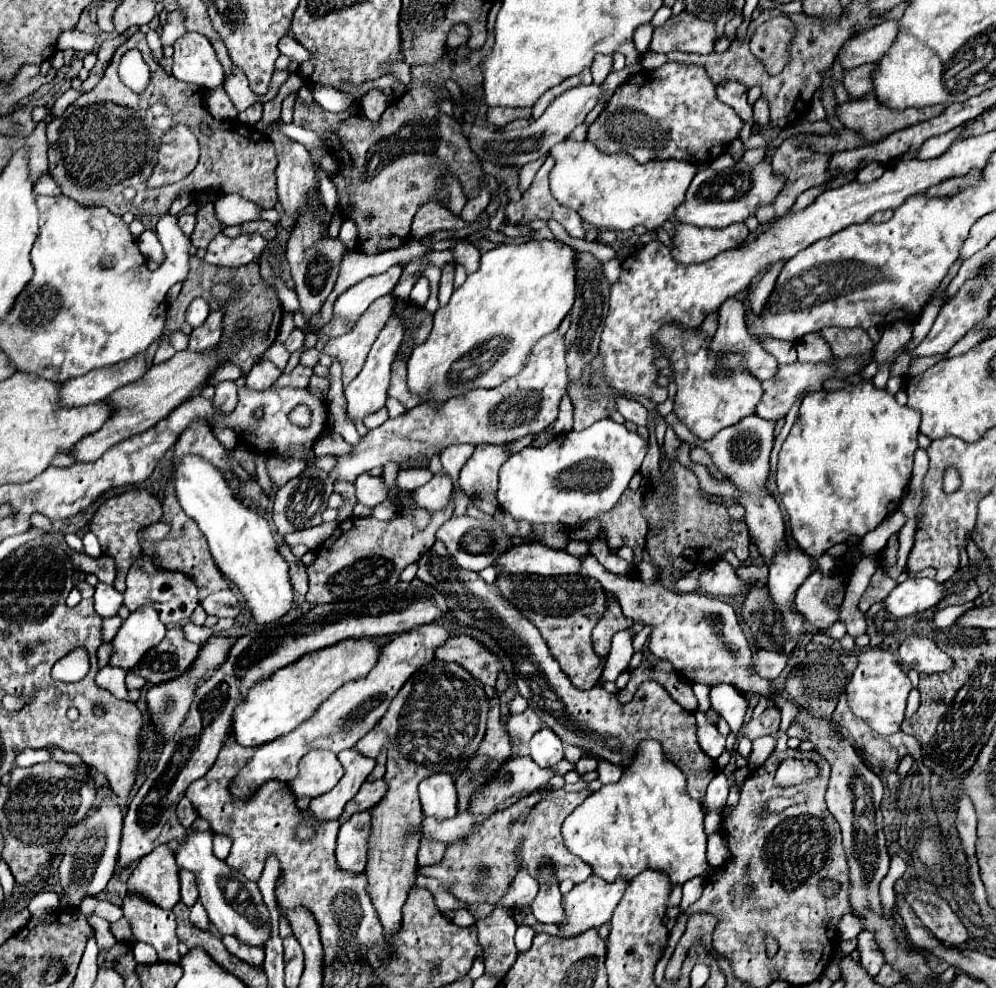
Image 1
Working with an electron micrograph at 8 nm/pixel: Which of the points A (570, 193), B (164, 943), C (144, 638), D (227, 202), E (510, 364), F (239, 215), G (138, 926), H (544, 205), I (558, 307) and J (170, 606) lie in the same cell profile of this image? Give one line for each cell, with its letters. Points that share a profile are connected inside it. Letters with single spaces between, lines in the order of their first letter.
A
B G
C
D F
E I
H
J

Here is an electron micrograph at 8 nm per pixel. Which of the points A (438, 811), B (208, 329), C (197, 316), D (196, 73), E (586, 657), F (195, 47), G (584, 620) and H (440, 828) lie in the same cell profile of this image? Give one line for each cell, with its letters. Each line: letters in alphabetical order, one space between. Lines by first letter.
A
B
C
D F
E G
H

